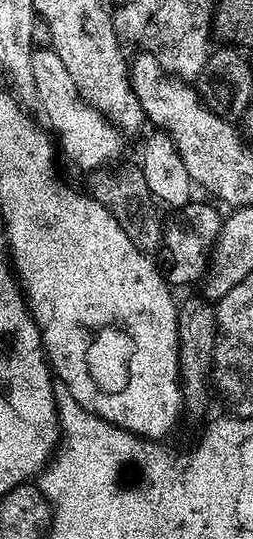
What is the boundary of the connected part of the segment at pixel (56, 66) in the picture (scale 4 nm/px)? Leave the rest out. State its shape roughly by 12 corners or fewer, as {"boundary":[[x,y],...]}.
{"boundary":[[34,47],[36,103],[81,168],[119,159],[122,133],[82,98],[63,58]]}

